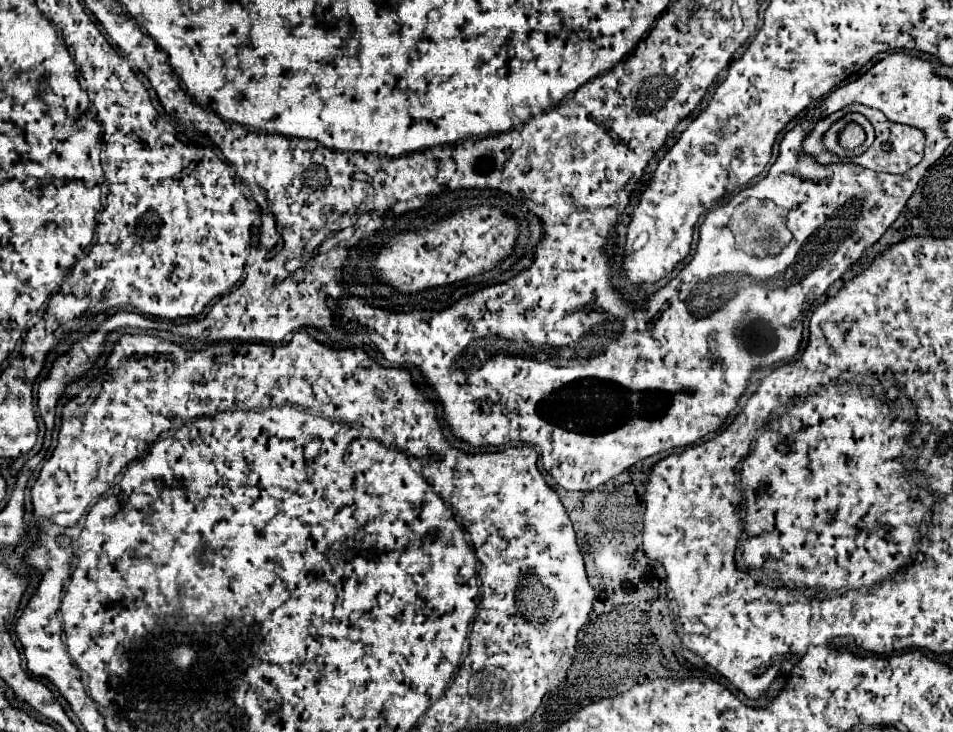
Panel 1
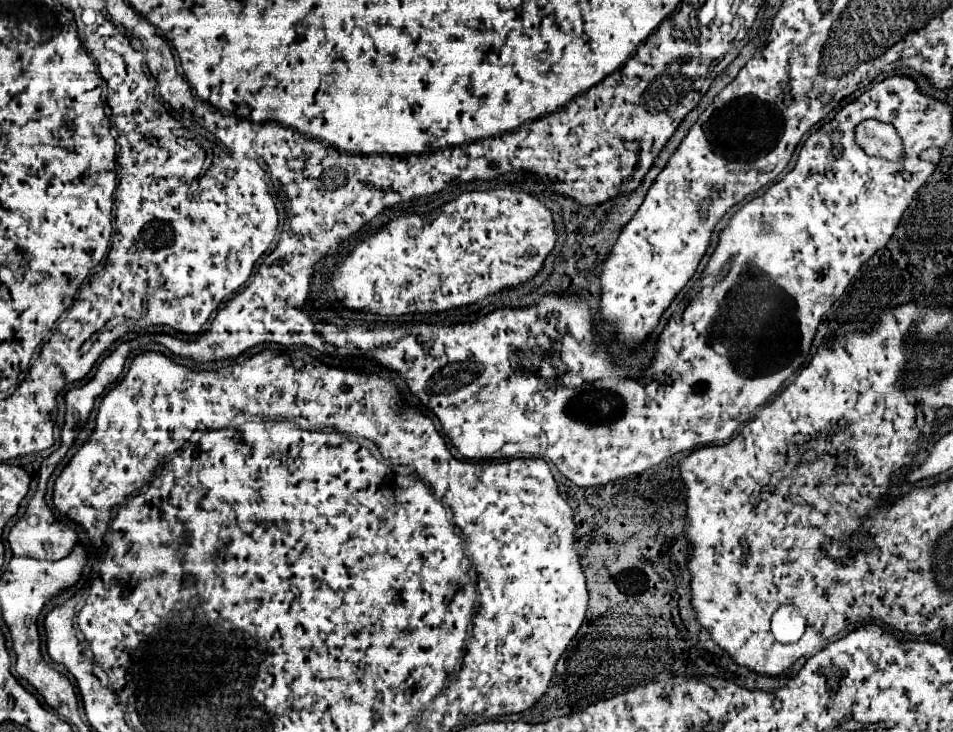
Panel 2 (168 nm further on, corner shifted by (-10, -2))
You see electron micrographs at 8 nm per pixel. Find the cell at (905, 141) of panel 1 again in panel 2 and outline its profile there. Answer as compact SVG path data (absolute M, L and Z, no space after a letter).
M865 119L855 127L855 143L869 155L881 157L891 163L901 163L905 159L903 141L891 123L877 119Z

